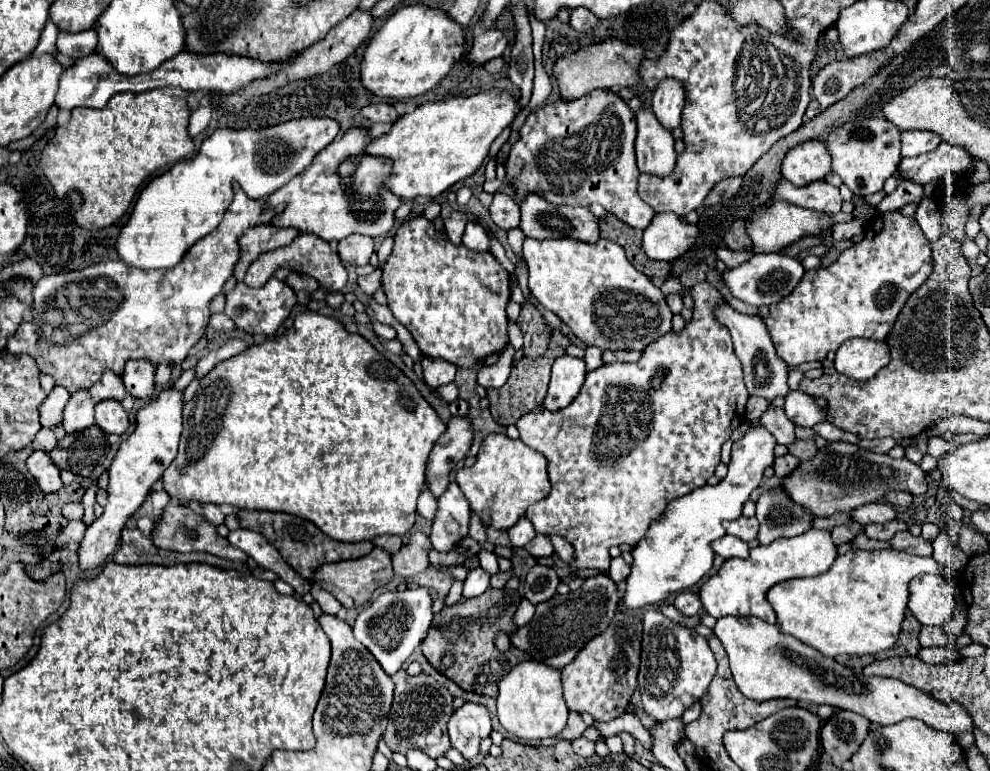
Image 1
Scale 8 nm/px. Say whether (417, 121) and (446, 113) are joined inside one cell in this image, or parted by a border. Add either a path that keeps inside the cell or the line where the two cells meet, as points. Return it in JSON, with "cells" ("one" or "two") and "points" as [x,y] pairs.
{"cells":"one","points":[[431,116]]}

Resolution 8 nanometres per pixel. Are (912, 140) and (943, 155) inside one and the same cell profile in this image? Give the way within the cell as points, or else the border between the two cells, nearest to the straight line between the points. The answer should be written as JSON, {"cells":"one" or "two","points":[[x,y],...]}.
{"cells":"two","points":[[902,158],[913,158],[917,155],[930,153],[937,148],[937,145],[942,140]]}

